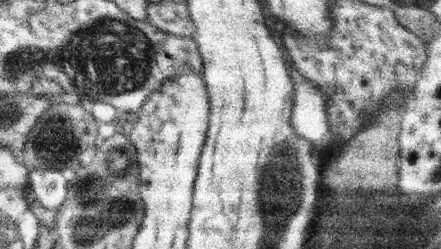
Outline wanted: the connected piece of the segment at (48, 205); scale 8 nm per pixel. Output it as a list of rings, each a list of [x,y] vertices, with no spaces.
[[[29,170],[27,189],[34,192],[36,199],[46,209],[58,209],[68,193],[68,182],[63,171]]]

